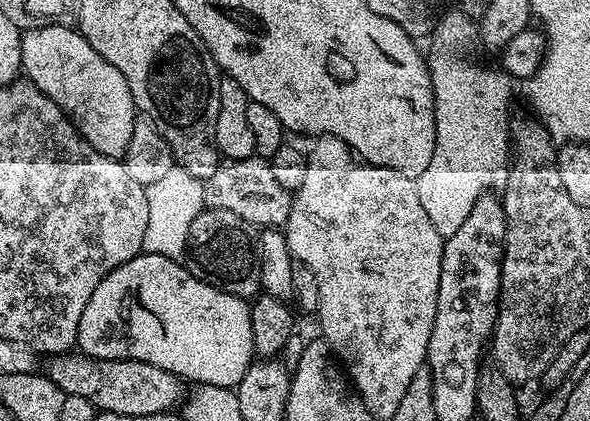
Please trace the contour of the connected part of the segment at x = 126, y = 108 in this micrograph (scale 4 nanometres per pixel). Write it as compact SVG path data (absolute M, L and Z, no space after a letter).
M63 22L28 28L19 37L22 75L37 86L71 119L79 133L101 154L121 158L126 154L137 109L129 86L117 70L74 27Z

